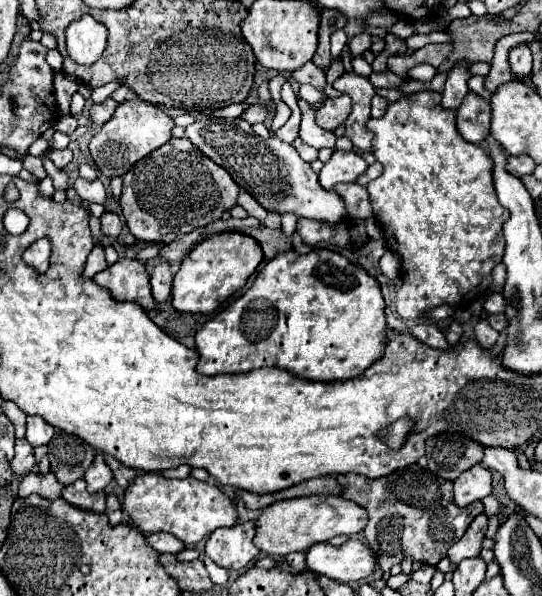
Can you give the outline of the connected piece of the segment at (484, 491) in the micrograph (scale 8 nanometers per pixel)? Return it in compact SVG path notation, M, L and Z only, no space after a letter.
M476 464L464 470L454 480L454 502L456 506L468 506L474 500L482 500L492 492L492 476L490 470Z

